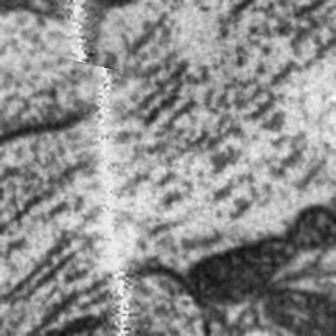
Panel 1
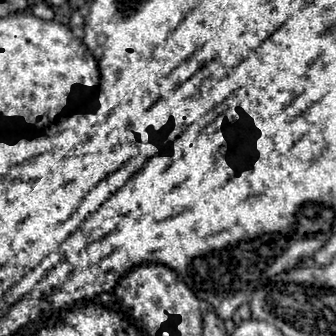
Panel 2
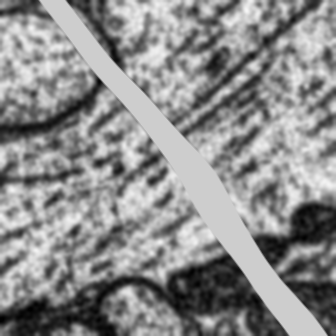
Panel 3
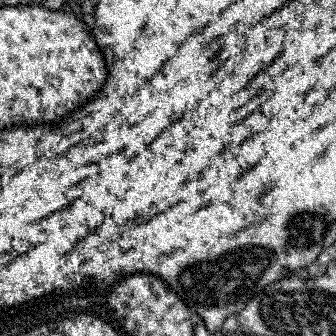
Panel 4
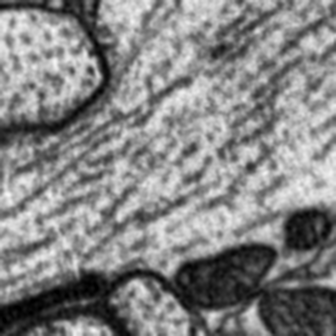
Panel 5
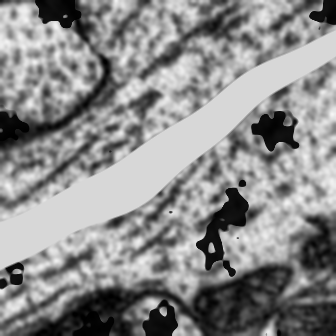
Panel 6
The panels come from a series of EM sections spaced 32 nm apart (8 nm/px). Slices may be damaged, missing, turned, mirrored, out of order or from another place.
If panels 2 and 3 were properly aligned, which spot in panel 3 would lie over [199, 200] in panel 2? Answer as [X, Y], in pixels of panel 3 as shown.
[179, 220]

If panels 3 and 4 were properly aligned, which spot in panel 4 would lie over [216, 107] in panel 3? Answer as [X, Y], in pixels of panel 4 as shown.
[206, 115]

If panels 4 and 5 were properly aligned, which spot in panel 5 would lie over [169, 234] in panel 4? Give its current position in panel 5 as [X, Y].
[169, 234]

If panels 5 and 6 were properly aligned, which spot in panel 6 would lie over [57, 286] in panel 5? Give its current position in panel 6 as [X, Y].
[75, 309]

